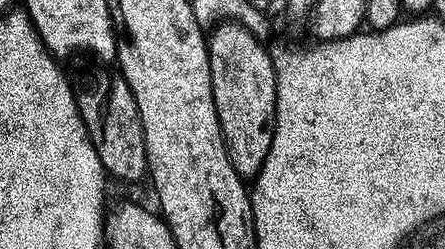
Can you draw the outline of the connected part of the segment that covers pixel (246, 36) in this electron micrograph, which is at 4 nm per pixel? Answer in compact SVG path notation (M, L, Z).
M226 21L209 34L211 83L217 120L221 124L229 160L244 180L258 178L273 144L276 63L267 55L265 47L238 22Z

